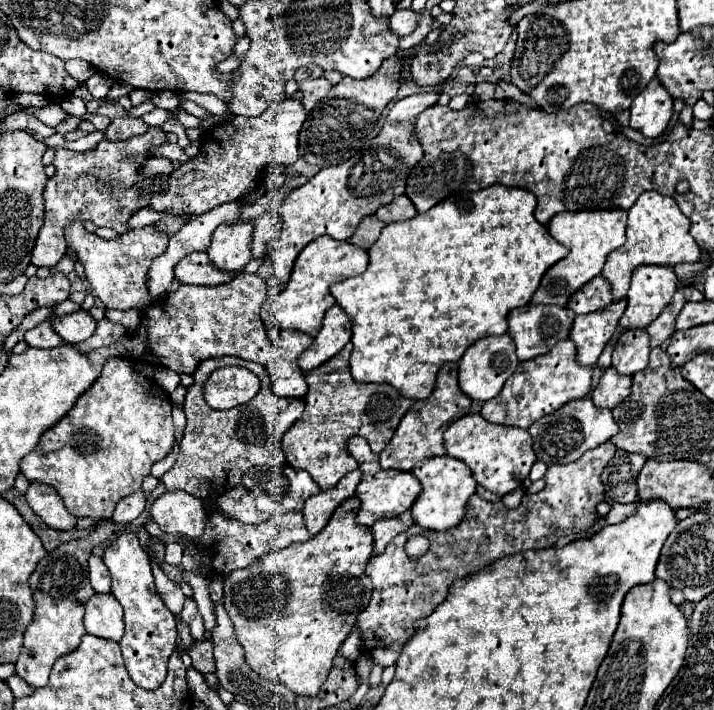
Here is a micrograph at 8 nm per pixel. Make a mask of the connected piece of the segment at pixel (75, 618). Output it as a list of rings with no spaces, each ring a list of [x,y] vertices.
[[[101,520],[95,530],[89,532],[87,538],[81,540],[71,540],[53,552],[49,552],[39,564],[37,570],[29,578],[29,586],[33,590],[33,600],[35,600],[35,614],[31,624],[25,630],[25,642],[19,654],[19,660],[15,662],[17,676],[21,676],[29,686],[41,688],[49,680],[49,672],[55,664],[57,658],[73,652],[81,636],[85,634],[83,626],[83,614],[85,614],[85,602],[89,596],[95,594],[89,582],[89,572],[87,572],[87,556],[89,552],[109,540],[109,536],[115,534],[115,522],[113,520]]]

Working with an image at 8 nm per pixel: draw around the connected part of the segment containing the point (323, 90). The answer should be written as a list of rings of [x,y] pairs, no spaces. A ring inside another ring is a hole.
[[[309,78],[299,82],[299,90],[303,92],[303,106],[311,110],[321,98],[327,96],[327,92],[331,90],[331,82],[325,78]]]

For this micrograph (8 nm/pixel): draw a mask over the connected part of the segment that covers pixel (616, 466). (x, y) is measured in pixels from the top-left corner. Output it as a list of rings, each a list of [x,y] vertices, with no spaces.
[[[623,450],[615,452],[615,456],[609,460],[609,464],[605,466],[605,470],[601,474],[607,496],[613,502],[631,504],[637,500],[635,478],[637,478],[641,466],[645,464],[645,460],[647,458],[643,458],[641,454],[631,454],[631,452],[623,452]]]

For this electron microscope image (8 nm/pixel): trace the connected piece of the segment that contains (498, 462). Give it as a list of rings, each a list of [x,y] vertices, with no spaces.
[[[467,414],[455,420],[443,434],[443,446],[447,456],[459,458],[471,468],[477,484],[501,496],[519,488],[521,482],[527,478],[533,462],[537,460],[527,430],[491,424],[483,420],[479,414]]]

